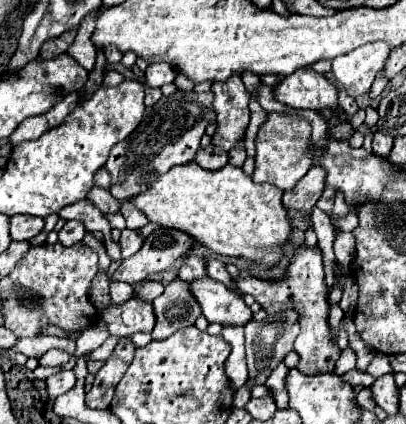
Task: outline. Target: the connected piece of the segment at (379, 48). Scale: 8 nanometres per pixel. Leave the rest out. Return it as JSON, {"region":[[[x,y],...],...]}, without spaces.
{"region":[[[366,44],[346,56],[334,58],[332,68],[338,78],[342,76],[342,86],[347,94],[356,98],[370,91],[372,82],[382,70],[388,54],[390,48],[386,48],[386,44]]]}

